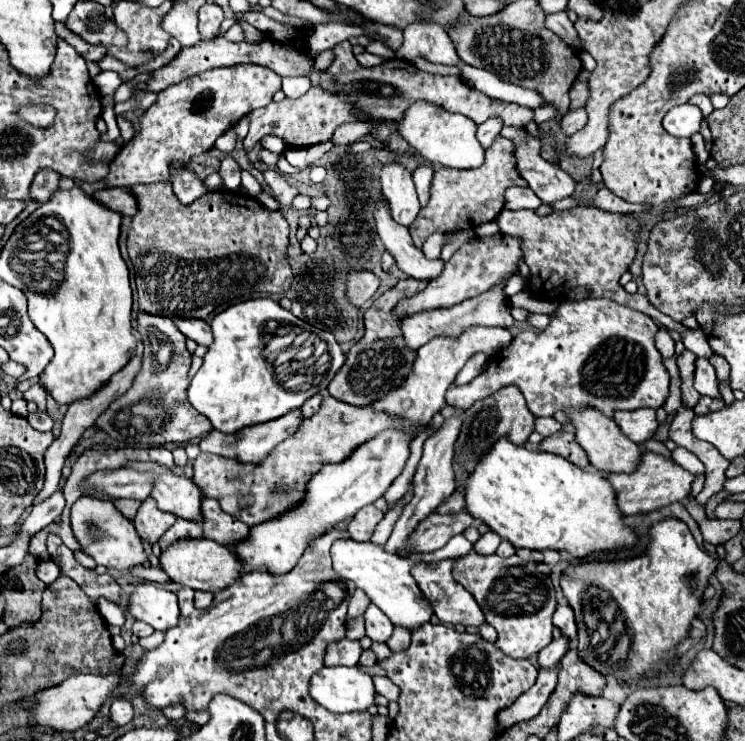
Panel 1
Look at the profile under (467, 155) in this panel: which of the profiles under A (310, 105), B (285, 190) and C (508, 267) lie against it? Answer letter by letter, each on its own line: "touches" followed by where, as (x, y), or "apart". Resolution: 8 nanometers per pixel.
A: touches (441, 107)
B: apart
C: apart

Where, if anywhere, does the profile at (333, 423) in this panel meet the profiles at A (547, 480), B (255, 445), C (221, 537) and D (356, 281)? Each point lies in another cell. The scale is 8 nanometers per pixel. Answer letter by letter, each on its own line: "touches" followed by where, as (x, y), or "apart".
A: apart
B: touches (251, 462)
C: touches (225, 511)
D: apart

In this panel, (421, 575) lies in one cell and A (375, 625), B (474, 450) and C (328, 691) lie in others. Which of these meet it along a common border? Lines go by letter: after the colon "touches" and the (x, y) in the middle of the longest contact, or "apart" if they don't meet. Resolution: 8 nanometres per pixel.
A: apart
B: apart
C: apart

